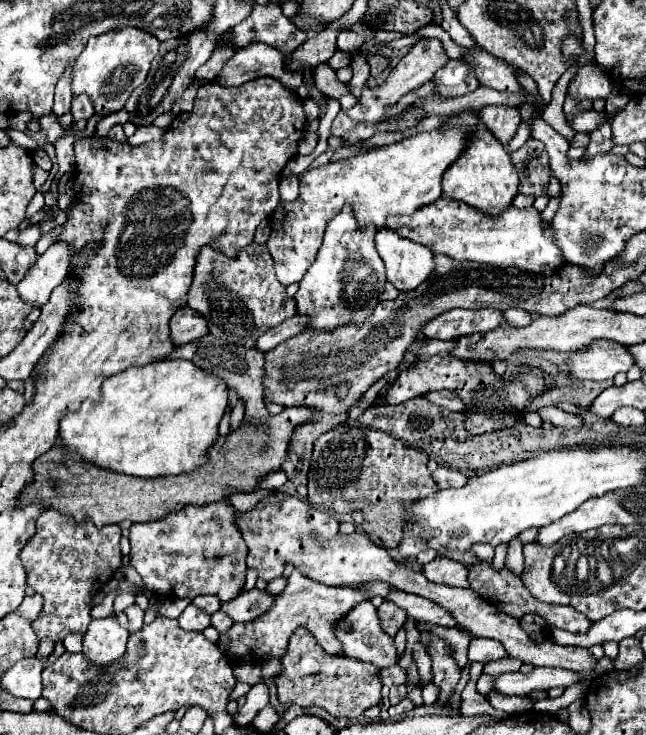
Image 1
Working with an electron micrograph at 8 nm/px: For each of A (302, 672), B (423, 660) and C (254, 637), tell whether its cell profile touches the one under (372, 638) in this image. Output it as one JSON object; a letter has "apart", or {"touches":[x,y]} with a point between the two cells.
{"A":{"touches":[362,660]},"B":"apart","C":{"touches":[343,619]}}

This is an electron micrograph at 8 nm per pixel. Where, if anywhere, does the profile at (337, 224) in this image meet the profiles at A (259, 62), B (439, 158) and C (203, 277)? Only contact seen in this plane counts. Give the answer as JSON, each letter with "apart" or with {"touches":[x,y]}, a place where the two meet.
{"A":"apart","B":{"touches":[327,225]},"C":{"touches":[296,305]}}

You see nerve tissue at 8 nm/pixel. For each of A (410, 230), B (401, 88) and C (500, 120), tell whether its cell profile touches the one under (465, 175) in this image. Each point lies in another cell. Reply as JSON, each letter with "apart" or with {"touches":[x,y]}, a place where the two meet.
{"A":{"touches":[476,208]},"B":"apart","C":{"touches":[491,131]}}

